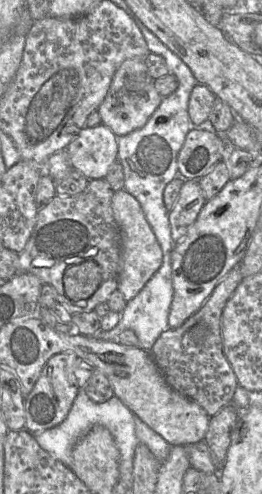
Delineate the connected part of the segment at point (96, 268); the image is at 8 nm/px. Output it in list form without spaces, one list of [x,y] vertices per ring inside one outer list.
[[[86,261],[66,269],[63,277],[64,290],[71,300],[86,300],[91,297],[102,281],[100,266]]]

